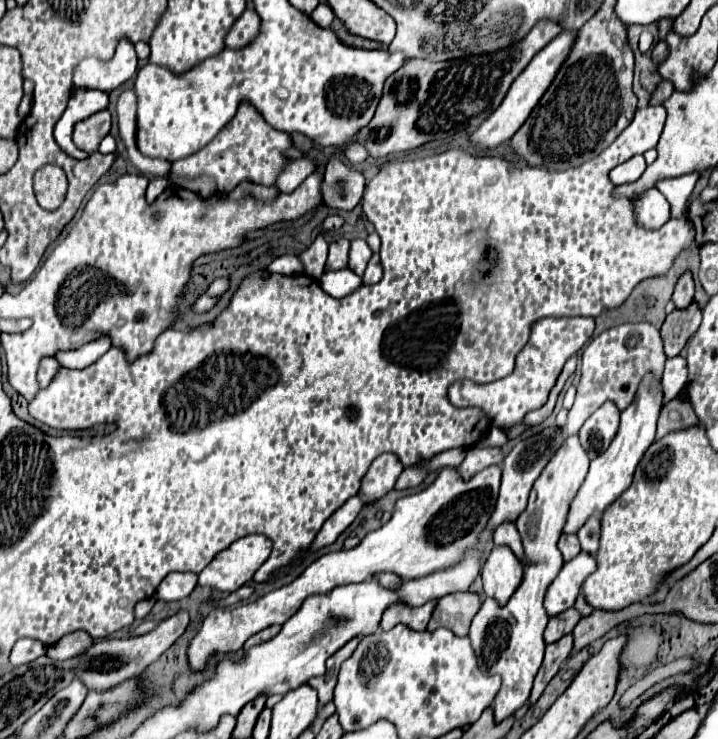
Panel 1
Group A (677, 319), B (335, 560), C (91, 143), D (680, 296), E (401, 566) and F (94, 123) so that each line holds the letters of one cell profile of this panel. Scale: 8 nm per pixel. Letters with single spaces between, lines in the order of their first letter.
A
B E
C F
D

